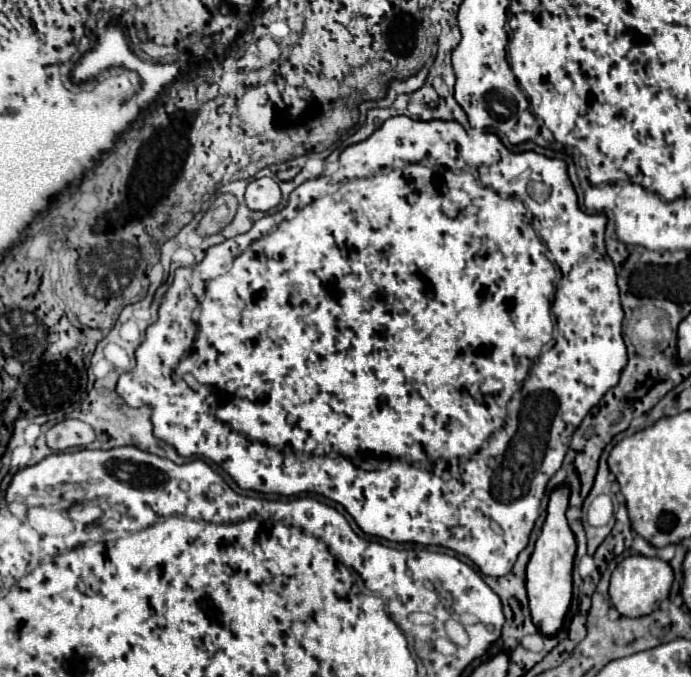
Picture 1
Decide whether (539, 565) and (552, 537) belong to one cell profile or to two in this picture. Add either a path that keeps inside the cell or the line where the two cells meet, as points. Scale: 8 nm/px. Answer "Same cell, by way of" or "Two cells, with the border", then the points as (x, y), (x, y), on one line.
Same cell, by way of (548, 552)

